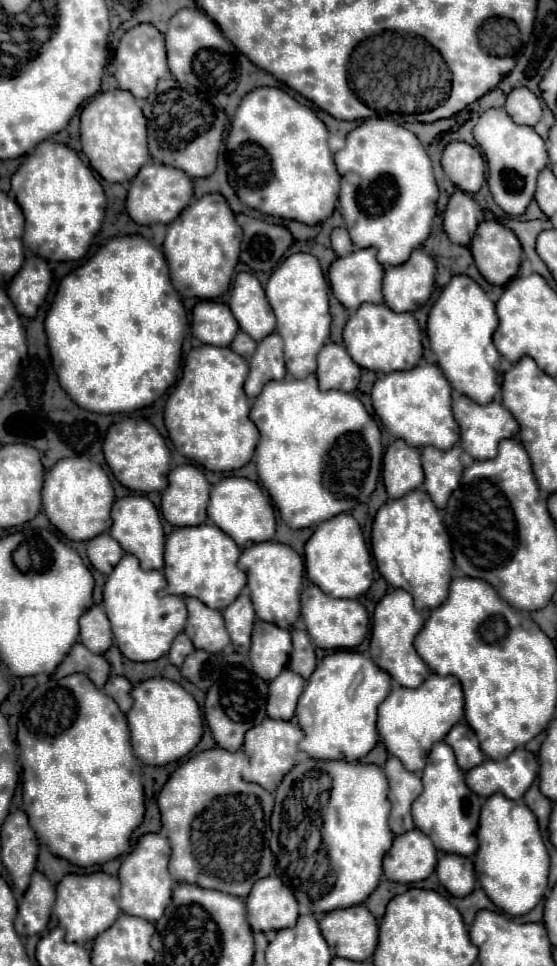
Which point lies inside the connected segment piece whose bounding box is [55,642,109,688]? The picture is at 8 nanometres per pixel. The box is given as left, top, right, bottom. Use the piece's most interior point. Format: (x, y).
(80, 659)

